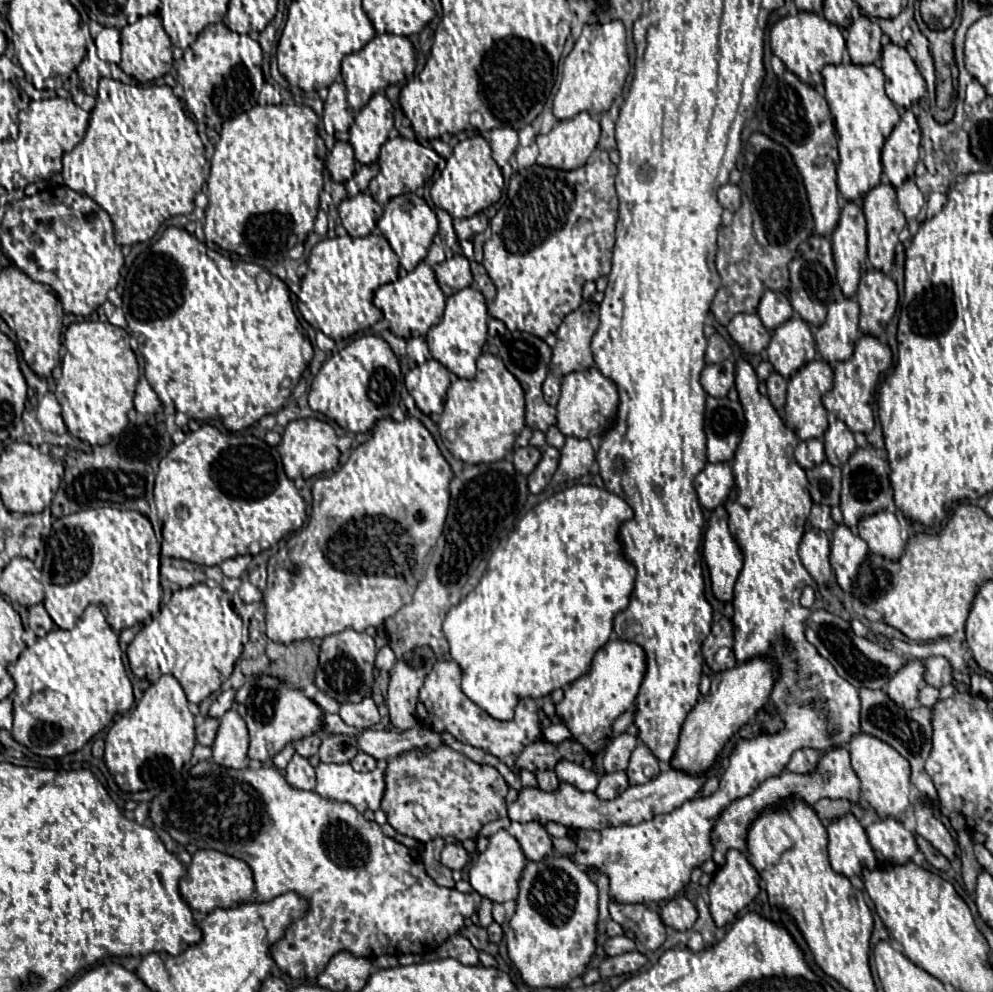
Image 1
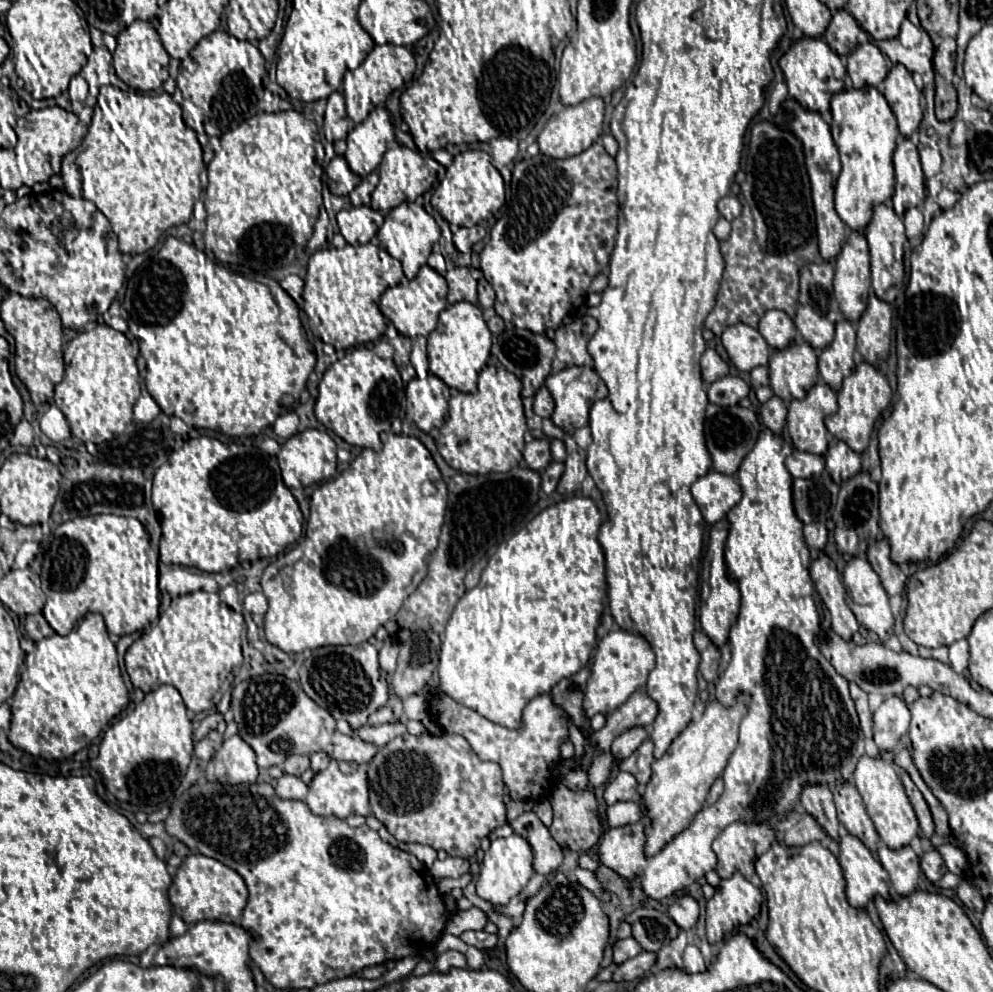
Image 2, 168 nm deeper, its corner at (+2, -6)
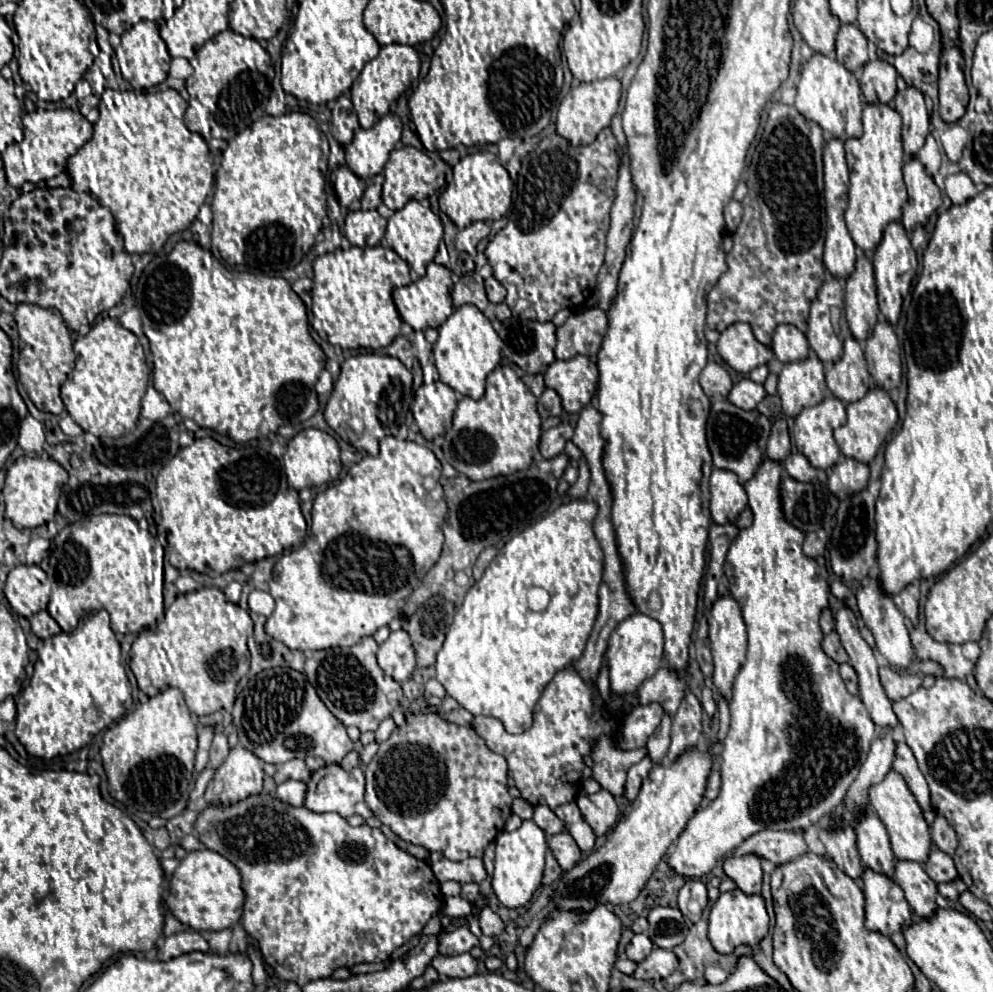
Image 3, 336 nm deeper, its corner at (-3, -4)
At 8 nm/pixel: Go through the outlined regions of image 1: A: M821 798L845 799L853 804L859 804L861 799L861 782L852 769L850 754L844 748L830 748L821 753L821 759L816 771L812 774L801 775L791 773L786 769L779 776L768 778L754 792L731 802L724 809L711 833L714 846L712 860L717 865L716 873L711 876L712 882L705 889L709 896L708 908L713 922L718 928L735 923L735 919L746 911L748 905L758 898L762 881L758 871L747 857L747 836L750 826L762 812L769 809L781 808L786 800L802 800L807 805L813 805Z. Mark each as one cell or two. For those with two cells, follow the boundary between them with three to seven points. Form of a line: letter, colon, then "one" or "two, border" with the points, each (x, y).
A: two, border (746, 855), (738, 849), (730, 849), (725, 854), (725, 861), (717, 867)

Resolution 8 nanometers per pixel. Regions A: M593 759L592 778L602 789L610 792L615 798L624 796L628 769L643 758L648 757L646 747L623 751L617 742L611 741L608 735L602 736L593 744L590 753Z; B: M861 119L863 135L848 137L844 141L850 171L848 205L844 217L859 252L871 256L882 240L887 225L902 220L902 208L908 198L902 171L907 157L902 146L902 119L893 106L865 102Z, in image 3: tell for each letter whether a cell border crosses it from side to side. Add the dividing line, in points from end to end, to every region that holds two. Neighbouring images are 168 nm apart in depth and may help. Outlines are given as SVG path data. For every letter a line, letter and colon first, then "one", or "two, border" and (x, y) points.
A: one
B: one

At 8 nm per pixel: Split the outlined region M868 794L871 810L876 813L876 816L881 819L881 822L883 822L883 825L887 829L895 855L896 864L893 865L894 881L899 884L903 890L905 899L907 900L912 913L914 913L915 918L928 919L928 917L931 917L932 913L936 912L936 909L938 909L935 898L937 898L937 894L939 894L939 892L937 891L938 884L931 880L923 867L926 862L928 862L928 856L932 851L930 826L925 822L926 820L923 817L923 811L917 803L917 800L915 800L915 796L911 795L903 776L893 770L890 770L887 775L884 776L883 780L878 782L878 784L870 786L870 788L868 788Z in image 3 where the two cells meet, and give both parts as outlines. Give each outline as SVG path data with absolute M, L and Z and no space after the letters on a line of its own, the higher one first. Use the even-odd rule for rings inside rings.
M890 770L883 780L868 788L868 794L871 810L876 813L887 829L895 859L915 861L924 866L932 851L930 826L925 822L923 811L915 800L915 796L911 795L903 776Z
M896 860L896 864L893 865L893 875L894 881L899 884L903 890L905 899L912 913L914 913L915 918L928 919L932 913L936 912L938 905L935 898L937 898L937 894L939 894L937 891L938 884L931 880L930 876L925 872L923 865L915 861Z

